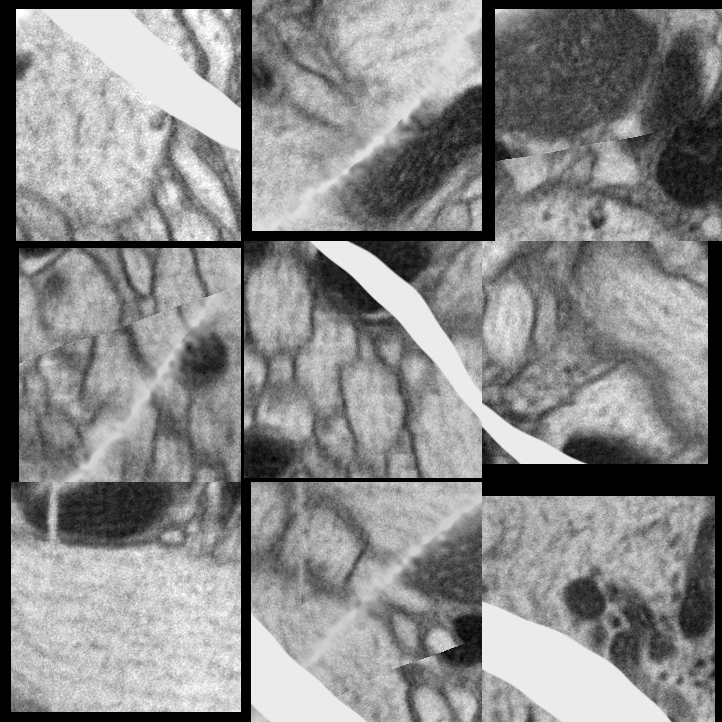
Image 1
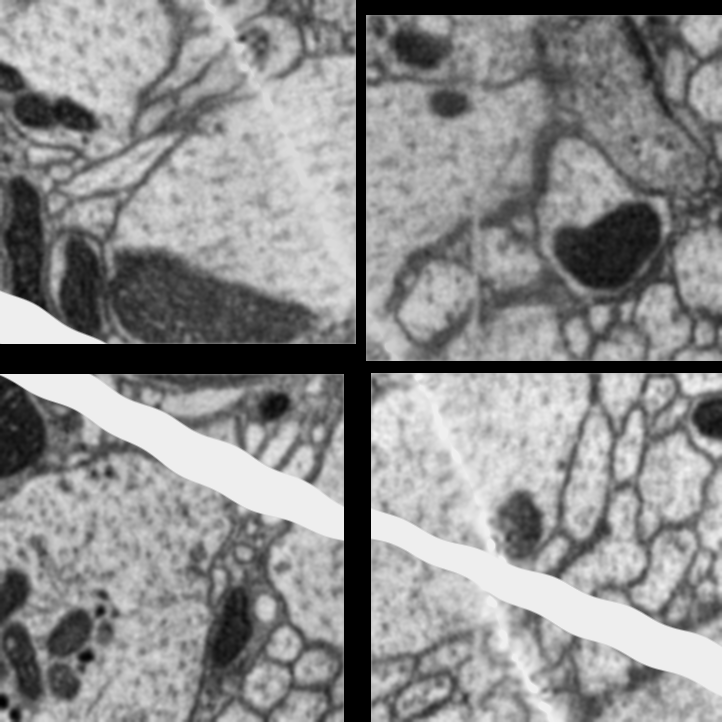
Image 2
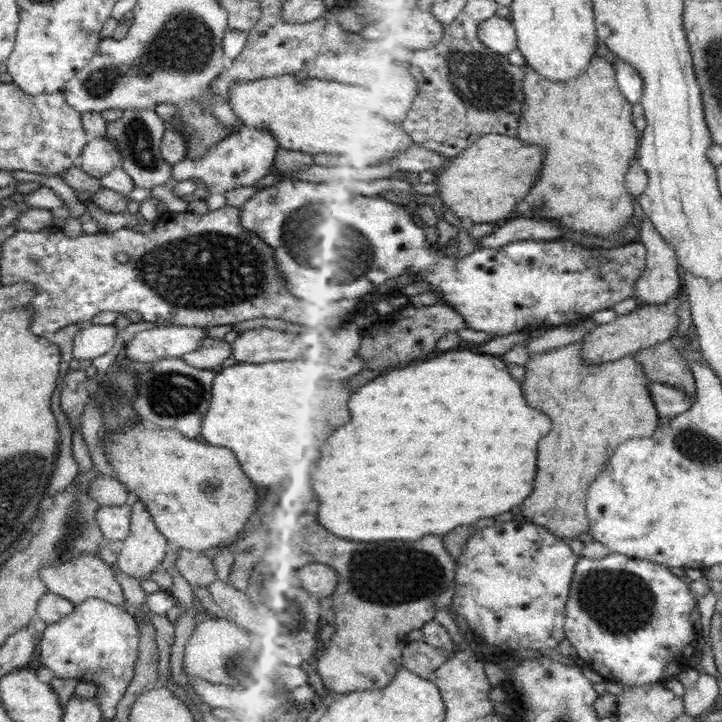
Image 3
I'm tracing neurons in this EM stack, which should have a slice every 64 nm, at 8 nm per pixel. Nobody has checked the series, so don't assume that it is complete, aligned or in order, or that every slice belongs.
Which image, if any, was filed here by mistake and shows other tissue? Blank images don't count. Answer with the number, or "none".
3

